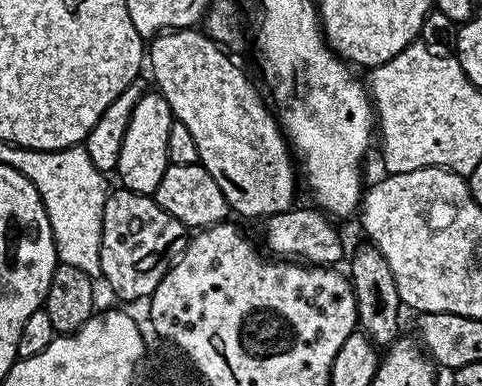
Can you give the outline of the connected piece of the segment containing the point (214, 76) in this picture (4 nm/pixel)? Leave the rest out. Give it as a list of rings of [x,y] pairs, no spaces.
[[[187,28],[185,30],[171,30],[163,32],[153,39],[148,46],[148,70],[154,73],[154,82],[157,93],[164,96],[164,100],[168,100],[170,111],[174,114],[176,121],[184,124],[184,128],[188,128],[188,132],[192,132],[192,137],[196,139],[196,152],[201,166],[206,169],[213,178],[220,184],[220,192],[224,192],[224,196],[228,200],[231,211],[236,215],[243,214],[246,218],[265,219],[272,214],[279,214],[285,210],[291,209],[295,205],[294,199],[294,170],[296,174],[296,162],[292,157],[292,147],[285,134],[282,133],[282,127],[276,117],[275,111],[268,105],[267,99],[258,95],[258,90],[252,83],[246,79],[246,74],[229,58],[227,51],[219,46],[217,42],[211,40],[209,34],[198,28]]]

